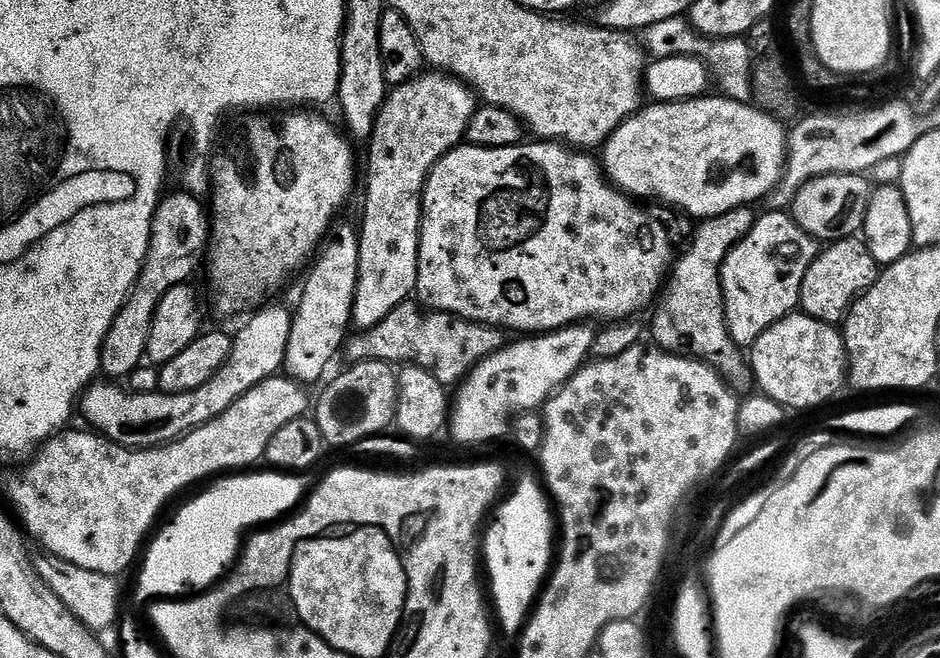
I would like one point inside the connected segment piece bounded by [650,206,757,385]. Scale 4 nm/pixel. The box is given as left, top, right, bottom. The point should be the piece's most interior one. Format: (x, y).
(690, 322)

